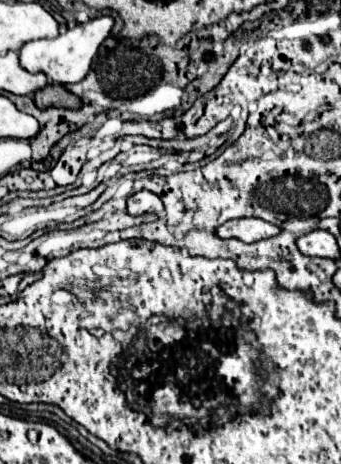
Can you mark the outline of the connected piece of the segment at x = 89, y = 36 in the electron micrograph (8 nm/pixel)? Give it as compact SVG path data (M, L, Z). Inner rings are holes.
M97 16L85 24L77 24L69 30L65 30L63 34L59 34L57 38L43 38L43 40L33 40L33 42L27 42L19 56L21 56L21 66L29 72L43 72L47 74L53 82L57 84L71 84L71 82L81 82L89 68L91 68L91 62L101 46L101 42L109 36L113 28L113 18L111 16Z

